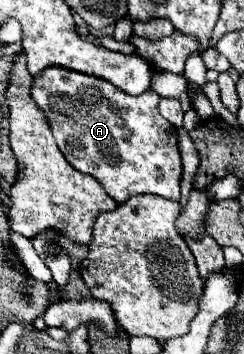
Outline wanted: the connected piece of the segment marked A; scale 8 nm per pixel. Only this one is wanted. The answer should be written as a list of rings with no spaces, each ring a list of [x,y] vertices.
[[[46,68],[34,78],[32,96],[44,110],[58,148],[66,160],[80,172],[94,176],[118,204],[136,194],[156,194],[168,200],[180,200],[182,160],[176,146],[176,128],[172,128],[172,124],[168,124],[168,120],[164,120],[158,112],[160,96],[156,92],[146,90],[140,96],[130,96],[98,76],[72,72],[66,68]]]

